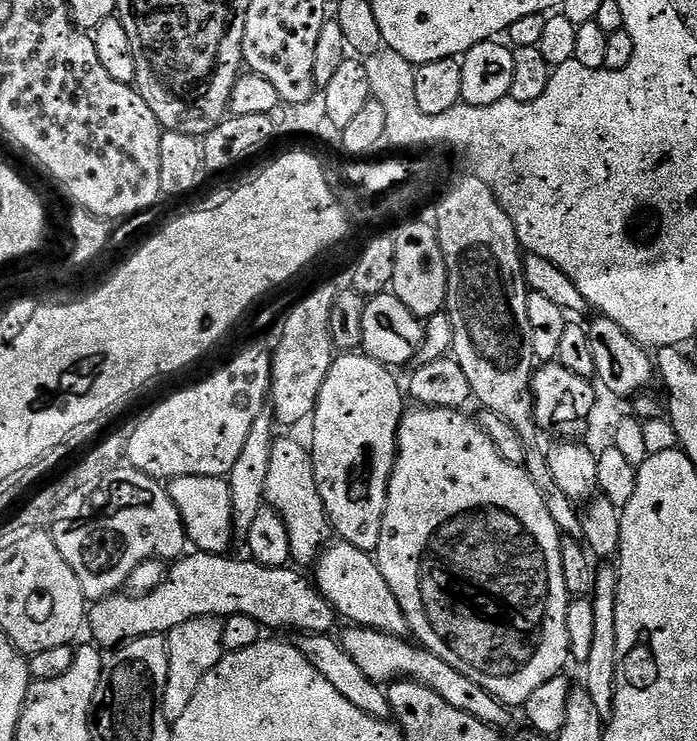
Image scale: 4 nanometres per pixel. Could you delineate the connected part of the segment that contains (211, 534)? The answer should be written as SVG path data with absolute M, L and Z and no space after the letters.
M183 476L167 481L168 497L178 508L184 523L184 535L193 549L223 556L229 551L234 533L232 519L234 506L230 498L230 486L223 476Z

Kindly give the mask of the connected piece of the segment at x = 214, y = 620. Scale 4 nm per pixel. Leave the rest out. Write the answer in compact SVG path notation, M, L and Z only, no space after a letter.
M203 616L190 622L182 622L173 632L167 633L168 642L168 677L166 690L162 694L162 714L170 722L182 718L186 706L194 698L194 693L202 683L202 678L218 666L218 662L226 654L222 646L223 619L218 616Z

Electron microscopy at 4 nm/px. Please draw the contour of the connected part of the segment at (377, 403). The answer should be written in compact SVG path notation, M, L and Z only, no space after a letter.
M345 351L333 359L332 369L326 374L310 417L314 478L318 482L318 494L322 494L328 523L343 543L369 554L375 553L382 539L382 518L386 514L388 487L396 465L396 432L406 411L406 392L401 381L400 384L396 381L396 376L397 373L387 364L365 356L363 351Z

